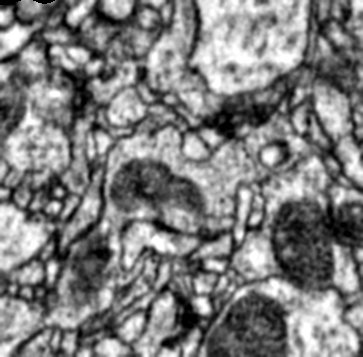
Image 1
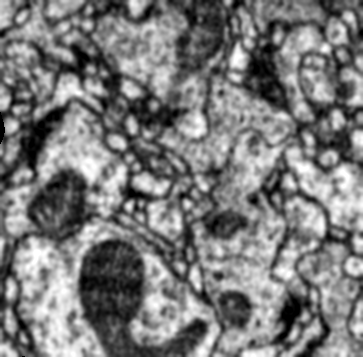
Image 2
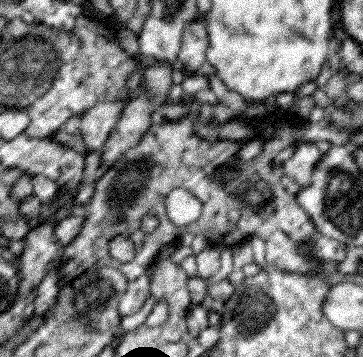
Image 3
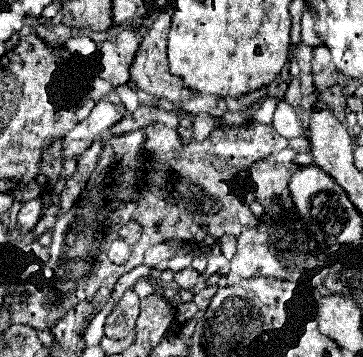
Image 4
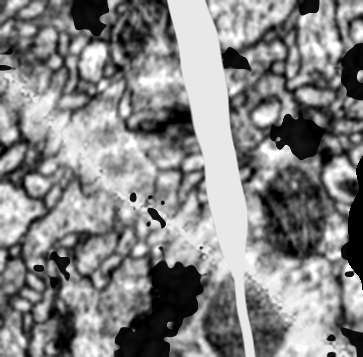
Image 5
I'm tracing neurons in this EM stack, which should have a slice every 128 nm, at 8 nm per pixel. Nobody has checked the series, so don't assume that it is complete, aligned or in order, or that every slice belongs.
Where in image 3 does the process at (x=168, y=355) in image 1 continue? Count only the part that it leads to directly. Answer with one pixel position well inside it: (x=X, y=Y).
(x=208, y=338)

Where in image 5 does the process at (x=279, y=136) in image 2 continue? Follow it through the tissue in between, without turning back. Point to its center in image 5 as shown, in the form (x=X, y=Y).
(x=95, y=140)

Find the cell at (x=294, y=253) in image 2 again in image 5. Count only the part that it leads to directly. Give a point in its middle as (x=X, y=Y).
(x=74, y=211)

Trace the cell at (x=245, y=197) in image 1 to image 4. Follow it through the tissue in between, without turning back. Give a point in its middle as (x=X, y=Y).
(x=228, y=245)

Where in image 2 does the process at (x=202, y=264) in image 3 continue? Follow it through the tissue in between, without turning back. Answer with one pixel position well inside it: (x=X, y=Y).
(x=164, y=218)

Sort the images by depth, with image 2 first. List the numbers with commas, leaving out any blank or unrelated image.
2, 5, 1, 4, 3

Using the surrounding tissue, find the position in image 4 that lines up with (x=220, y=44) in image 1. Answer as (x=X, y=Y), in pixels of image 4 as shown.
(x=209, y=38)

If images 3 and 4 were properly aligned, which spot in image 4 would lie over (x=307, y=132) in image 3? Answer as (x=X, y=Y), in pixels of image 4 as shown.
(x=273, y=146)

